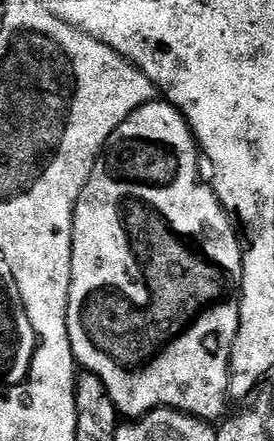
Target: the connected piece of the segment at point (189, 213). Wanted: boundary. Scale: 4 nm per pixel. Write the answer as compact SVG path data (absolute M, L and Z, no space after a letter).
M164 101L143 105L135 113L131 113L131 117L127 117L127 121L123 121L119 129L115 129L115 133L111 133L111 137L105 142L101 155L91 169L91 177L77 199L77 208L73 210L71 289L69 305L63 315L65 328L69 334L76 366L103 381L118 416L129 421L140 419L142 415L159 407L169 407L172 411L181 411L184 415L193 415L196 419L206 421L217 418L220 420L226 414L224 411L229 399L229 362L233 356L233 346L241 320L243 251L239 246L234 220L217 199L217 192L208 182L201 183L201 175L197 172L197 155L199 159L197 140L189 130L189 123L176 107Z

